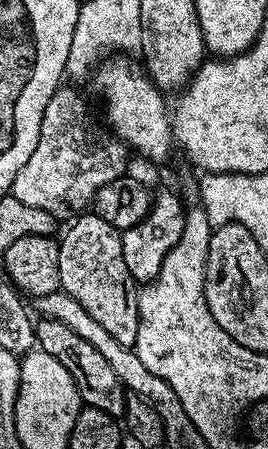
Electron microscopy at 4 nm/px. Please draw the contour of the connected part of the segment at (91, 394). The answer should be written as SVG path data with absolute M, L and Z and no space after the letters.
M41 318L36 321L35 327L37 329L37 348L51 354L51 358L56 358L66 368L67 374L71 374L71 378L81 392L82 401L95 410L103 410L118 418L124 417L127 389L115 374L115 370L111 370L107 358L103 358L103 354L99 354L99 350L91 346L91 342L79 338L75 330L63 326L63 322Z

